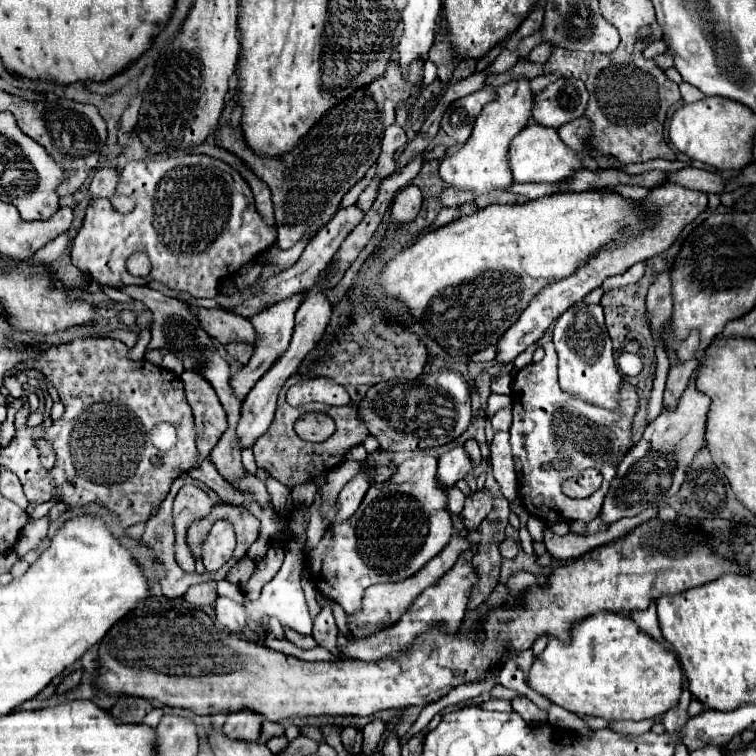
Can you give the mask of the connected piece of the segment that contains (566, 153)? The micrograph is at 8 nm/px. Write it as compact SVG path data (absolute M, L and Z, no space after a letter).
M537 123L527 125L523 131L519 131L509 147L509 169L515 183L557 183L581 167L583 165L573 155L573 151L561 143L557 131L539 127Z

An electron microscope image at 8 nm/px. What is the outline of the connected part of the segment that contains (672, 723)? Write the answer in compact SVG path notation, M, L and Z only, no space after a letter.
M687 681L683 683L683 693L681 693L681 699L679 699L679 705L669 709L667 713L663 713L663 727L665 727L665 733L669 735L675 735L683 729L683 725L689 721L689 713L687 713L687 707L689 707L689 701L691 701L691 693L687 689Z

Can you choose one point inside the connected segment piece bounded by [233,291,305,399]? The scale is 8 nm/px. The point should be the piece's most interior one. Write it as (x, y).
(275, 325)

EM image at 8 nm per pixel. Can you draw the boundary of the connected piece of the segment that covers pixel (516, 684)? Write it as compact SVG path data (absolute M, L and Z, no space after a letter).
M525 649L525 651L509 651L503 667L501 667L501 673L499 673L499 683L507 689L513 689L525 697L529 697L539 709L543 711L549 711L551 703L541 697L541 695L535 695L535 691L529 689L529 685L525 683L525 671L529 671L531 663L533 663L533 651L531 649Z

